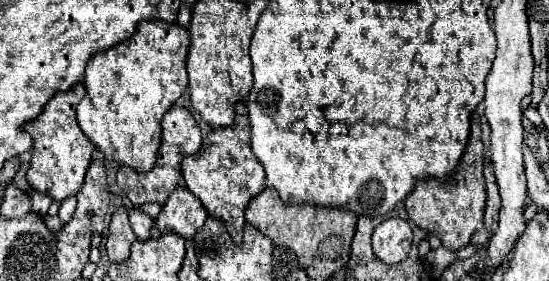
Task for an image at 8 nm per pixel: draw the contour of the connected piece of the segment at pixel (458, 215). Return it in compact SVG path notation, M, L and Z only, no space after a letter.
M471 117L471 135L469 145L461 157L461 165L455 173L455 183L437 183L437 181L421 181L413 189L413 193L405 199L409 219L425 229L429 235L441 239L443 247L457 251L469 245L471 235L483 227L483 211L485 211L485 177L483 177L483 141L481 141L481 123L479 117Z

